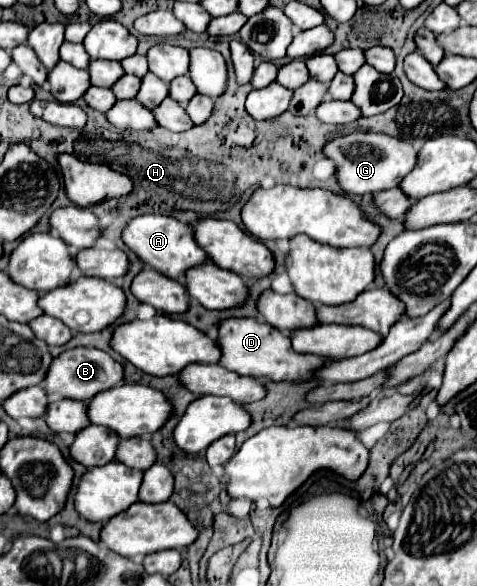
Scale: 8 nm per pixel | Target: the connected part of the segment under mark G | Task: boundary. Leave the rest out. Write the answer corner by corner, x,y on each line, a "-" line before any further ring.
350,133
330,139
322,153
334,161
336,165
336,181
338,187
346,195
366,195
380,189
398,187
404,175
408,175
416,165
416,149
406,141
398,141
386,133

